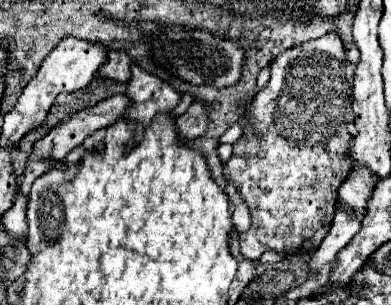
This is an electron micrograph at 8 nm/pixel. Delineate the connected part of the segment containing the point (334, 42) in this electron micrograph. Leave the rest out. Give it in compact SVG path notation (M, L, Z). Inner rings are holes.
M331 30L317 40L309 40L281 52L271 62L271 78L267 86L255 94L255 104L251 104L251 120L255 120L255 128L259 128L261 144L251 144L245 128L243 136L233 144L233 156L223 170L225 180L235 182L251 210L251 228L239 234L241 254L247 260L257 260L267 250L277 250L291 256L303 246L303 250L311 252L329 232L335 214L335 192L351 166L349 144L353 138L347 132L347 124L355 120L351 112L355 64L345 60L343 40L339 38L339 32ZM247 152L255 152L255 156L249 158Z

